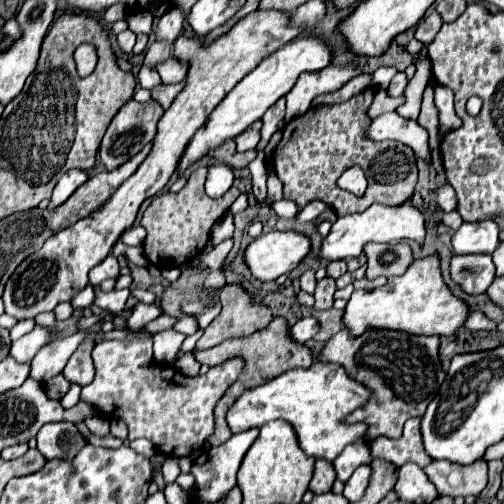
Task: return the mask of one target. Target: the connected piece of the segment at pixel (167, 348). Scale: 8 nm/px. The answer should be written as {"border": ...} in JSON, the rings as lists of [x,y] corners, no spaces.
{"border":[[[163,330],[159,334],[155,334],[153,338],[153,352],[155,352],[155,360],[159,364],[171,364],[177,360],[179,356],[179,348],[183,344],[187,336],[183,332],[177,332],[177,330]]]}

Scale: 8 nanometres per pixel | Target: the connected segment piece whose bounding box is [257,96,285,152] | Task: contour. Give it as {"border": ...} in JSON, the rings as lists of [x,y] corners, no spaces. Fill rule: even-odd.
{"border":[[[285,96],[279,98],[279,102],[275,102],[275,106],[271,106],[265,114],[263,114],[263,130],[261,130],[261,142],[257,146],[259,152],[263,152],[265,144],[269,142],[271,134],[277,130],[277,122],[285,116]]]}

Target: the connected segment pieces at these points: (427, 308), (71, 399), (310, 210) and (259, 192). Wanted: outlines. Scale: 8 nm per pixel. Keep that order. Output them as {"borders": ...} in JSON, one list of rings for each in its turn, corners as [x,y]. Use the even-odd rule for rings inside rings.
{"borders":[[[[435,252],[431,256],[413,260],[405,274],[387,278],[387,284],[381,288],[369,292],[355,290],[345,306],[343,322],[353,336],[363,334],[365,328],[391,328],[407,334],[451,336],[465,324],[471,312],[473,308],[465,300],[457,298],[445,284],[439,266],[439,254]]],[[[71,382],[67,394],[61,398],[63,408],[71,408],[71,406],[75,406],[75,404],[79,402],[79,392],[81,392],[81,386],[79,386],[77,382]]],[[[320,200],[311,201],[305,206],[305,208],[295,217],[295,220],[300,223],[312,222],[316,217],[318,217],[325,210],[330,207]]],[[[259,154],[249,164],[249,172],[251,172],[251,182],[253,182],[253,194],[255,194],[257,202],[263,202],[265,200],[265,182],[267,182],[267,168],[265,168],[263,154]]]]}

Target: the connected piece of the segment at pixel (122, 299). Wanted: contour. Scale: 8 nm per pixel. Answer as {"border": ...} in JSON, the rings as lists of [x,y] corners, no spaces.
{"border":[[[97,288],[97,298],[95,298],[93,304],[107,310],[107,312],[111,312],[111,314],[119,314],[119,312],[123,312],[127,298],[129,298],[129,290],[113,290],[113,292],[103,294]]]}

